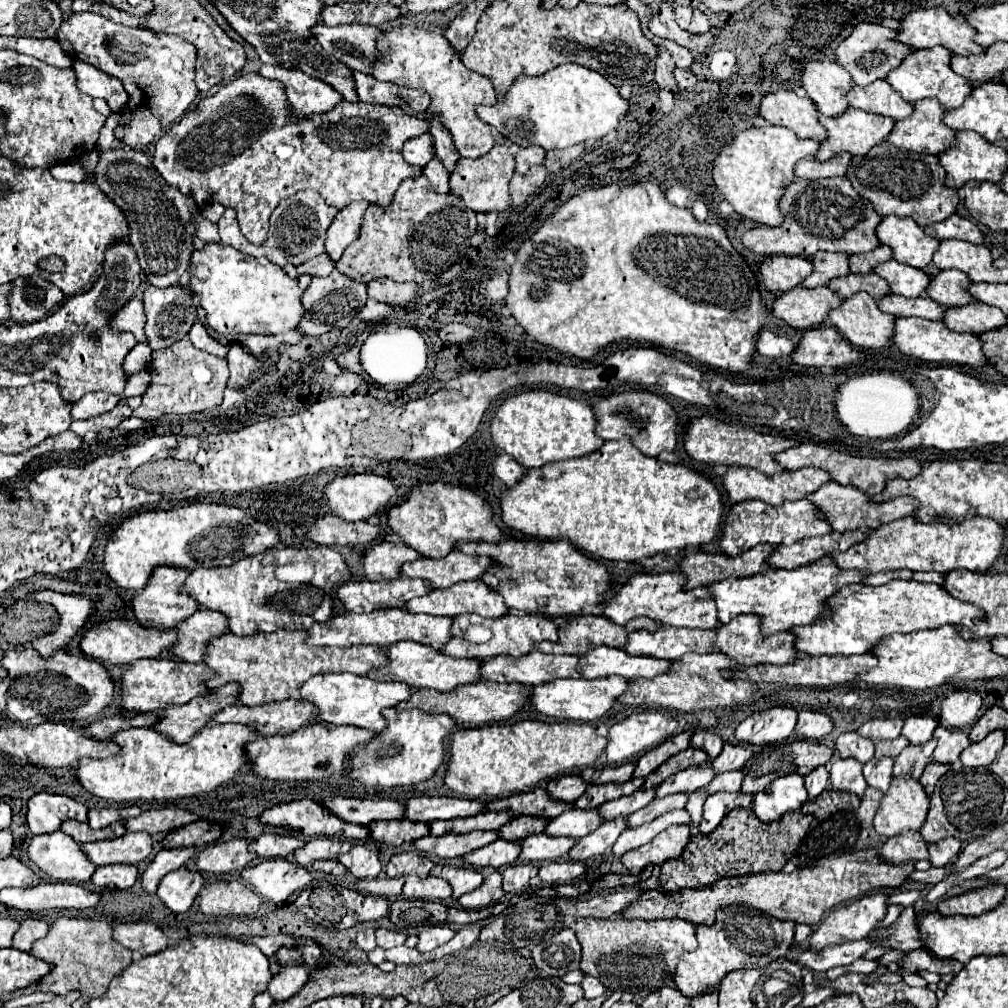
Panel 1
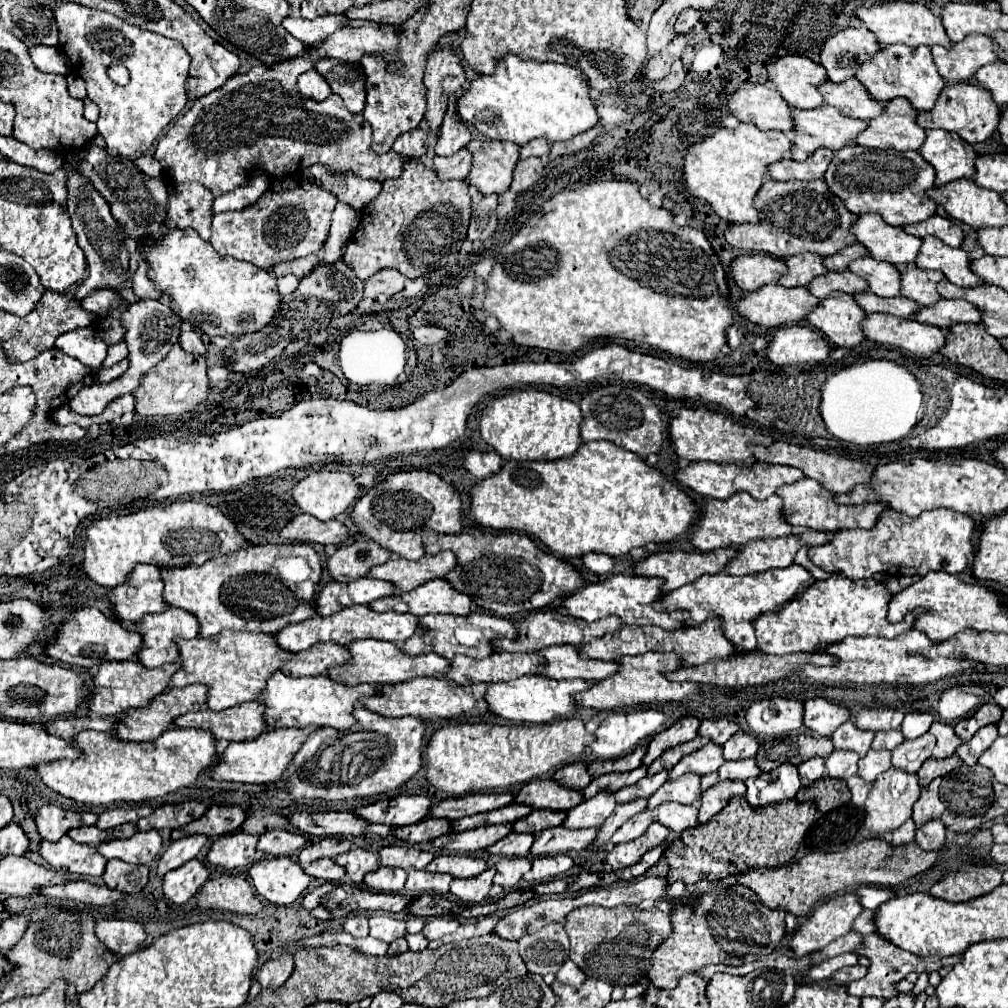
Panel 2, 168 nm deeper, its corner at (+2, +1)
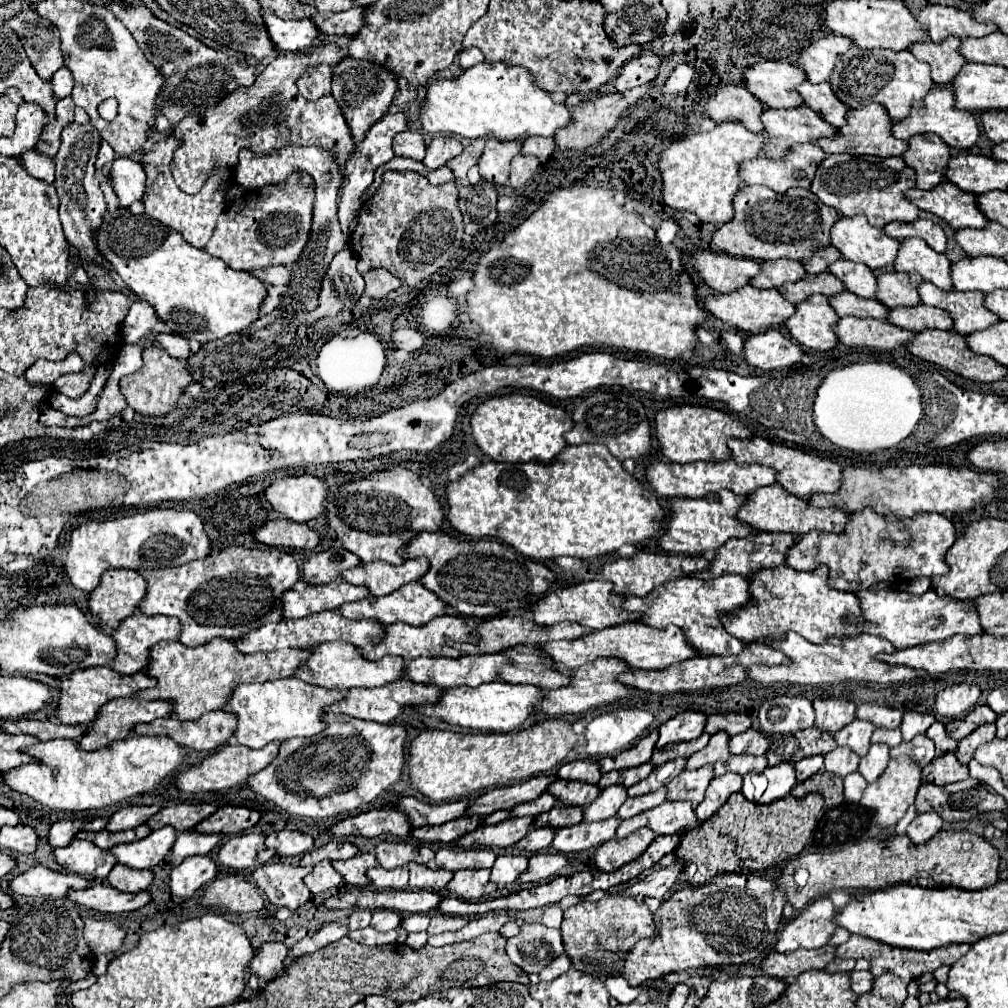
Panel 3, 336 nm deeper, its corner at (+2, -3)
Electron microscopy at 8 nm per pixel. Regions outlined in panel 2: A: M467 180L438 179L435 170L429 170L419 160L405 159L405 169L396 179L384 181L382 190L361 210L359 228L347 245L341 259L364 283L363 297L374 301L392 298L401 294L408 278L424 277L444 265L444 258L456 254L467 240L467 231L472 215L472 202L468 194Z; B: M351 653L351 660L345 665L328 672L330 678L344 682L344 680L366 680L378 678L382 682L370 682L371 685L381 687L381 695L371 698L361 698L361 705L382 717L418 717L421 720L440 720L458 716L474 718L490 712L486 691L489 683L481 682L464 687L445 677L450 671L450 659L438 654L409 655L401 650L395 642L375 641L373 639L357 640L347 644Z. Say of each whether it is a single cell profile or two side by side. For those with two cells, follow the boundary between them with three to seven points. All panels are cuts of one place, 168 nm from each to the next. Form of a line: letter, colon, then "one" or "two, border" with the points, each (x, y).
A: two, border (406, 279), (397, 269), (384, 267), (362, 282)
B: two, border (444, 677), (419, 676), (411, 680), (382, 684), (380, 686)

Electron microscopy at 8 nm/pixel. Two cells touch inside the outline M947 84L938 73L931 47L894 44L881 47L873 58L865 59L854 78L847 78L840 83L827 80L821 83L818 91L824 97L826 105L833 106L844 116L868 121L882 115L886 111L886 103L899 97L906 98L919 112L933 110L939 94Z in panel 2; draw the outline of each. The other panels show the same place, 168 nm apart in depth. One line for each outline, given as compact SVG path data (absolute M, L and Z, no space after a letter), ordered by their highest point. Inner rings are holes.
M894 44L881 47L878 54L861 63L855 78L868 89L870 97L884 103L903 97L910 101L919 112L933 110L939 94L948 84L938 73L931 47L923 45L910 47L905 44Z
M847 78L840 83L827 80L818 91L826 105L833 106L844 116L870 120L886 111L886 103L870 97L868 89L857 78Z

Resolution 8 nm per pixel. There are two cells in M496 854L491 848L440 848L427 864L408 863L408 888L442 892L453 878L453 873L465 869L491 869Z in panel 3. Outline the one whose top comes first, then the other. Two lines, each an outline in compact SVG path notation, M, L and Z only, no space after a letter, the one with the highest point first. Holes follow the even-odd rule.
M448 846L435 852L435 858L425 865L432 870L445 869L454 873L465 869L491 869L495 860L496 854L491 848L459 849Z
M410 862L407 867L409 871L409 889L442 892L453 878L451 870L432 870L424 864L418 864L418 862Z

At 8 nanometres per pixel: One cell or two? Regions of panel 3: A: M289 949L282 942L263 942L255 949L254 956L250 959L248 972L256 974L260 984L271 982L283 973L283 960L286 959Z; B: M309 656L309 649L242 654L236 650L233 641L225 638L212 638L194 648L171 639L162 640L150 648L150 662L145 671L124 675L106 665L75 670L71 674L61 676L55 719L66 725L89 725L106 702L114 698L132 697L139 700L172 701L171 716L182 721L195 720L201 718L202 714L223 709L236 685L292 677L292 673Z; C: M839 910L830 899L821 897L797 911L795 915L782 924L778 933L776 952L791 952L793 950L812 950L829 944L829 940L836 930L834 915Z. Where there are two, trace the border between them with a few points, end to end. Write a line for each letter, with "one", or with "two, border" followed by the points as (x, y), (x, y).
A: one
B: two, border (144, 673), (152, 677), (155, 683), (151, 687), (134, 692), (131, 696)
C: one

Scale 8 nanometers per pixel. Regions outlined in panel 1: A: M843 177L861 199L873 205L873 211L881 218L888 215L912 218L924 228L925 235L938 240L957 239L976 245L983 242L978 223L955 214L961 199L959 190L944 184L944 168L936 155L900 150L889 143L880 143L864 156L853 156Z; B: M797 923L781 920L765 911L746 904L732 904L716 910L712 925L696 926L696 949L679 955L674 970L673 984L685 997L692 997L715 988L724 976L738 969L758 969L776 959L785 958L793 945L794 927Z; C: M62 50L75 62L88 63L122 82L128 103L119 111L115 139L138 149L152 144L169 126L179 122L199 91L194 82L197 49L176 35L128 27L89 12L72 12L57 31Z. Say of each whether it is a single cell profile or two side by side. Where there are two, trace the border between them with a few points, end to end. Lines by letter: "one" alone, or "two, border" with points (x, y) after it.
A: two, border (954, 214), (951, 214), (944, 220), (932, 222), (923, 227)
B: one
C: one

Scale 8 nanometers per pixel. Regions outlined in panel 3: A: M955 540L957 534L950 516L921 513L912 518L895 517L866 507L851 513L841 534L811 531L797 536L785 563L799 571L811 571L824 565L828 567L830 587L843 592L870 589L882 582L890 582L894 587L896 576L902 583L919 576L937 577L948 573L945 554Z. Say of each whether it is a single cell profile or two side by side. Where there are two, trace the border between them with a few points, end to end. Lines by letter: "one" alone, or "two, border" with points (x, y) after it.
A: one

